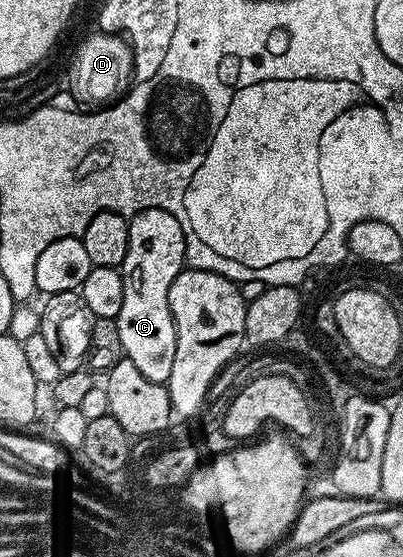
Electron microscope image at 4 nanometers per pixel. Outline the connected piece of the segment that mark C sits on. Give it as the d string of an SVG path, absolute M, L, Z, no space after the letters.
M144 208L134 213L130 217L127 229L129 230L129 250L125 250L125 258L121 265L123 281L125 282L125 302L121 302L121 314L117 317L119 333L121 334L121 346L123 347L124 357L131 360L133 366L137 366L137 370L141 370L141 374L145 374L145 378L149 378L149 382L166 385L169 370L173 370L173 354L175 353L175 323L173 322L173 314L169 310L169 286L173 286L173 278L177 278L177 274L183 271L185 267L187 259L185 234L181 230L181 222L177 222L177 218L173 218L173 214L169 214L169 210L161 210L160 208Z

